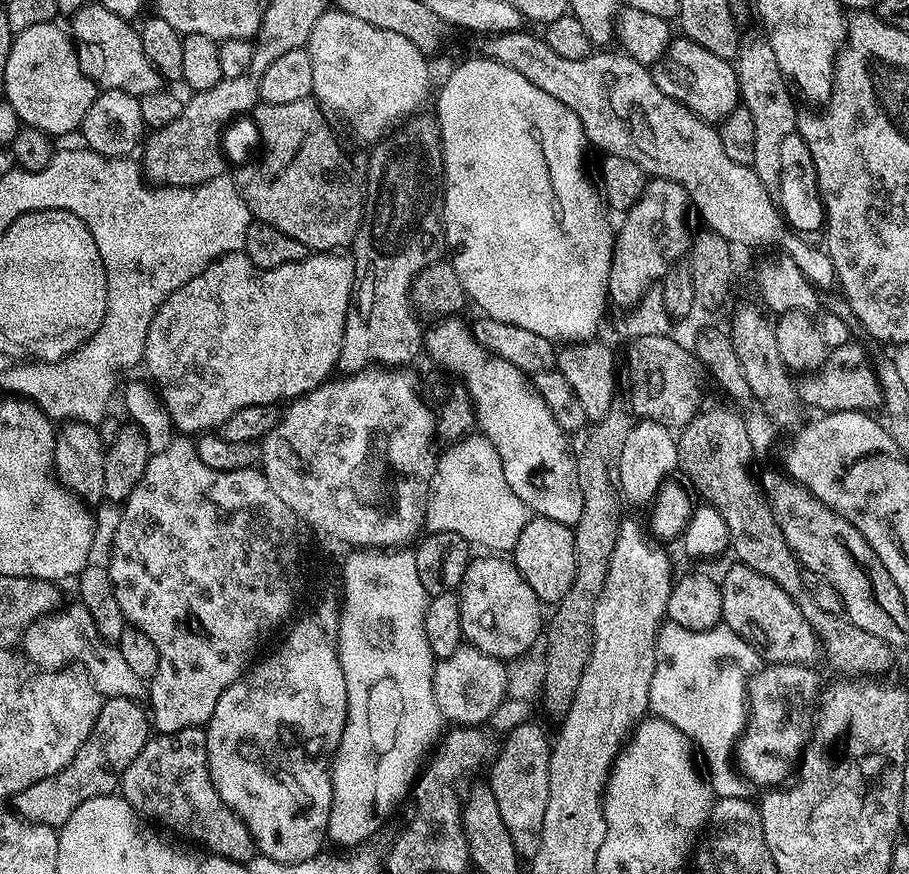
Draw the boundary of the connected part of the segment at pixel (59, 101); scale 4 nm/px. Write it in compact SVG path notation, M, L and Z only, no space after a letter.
M53 22L42 26L30 26L30 30L15 33L10 54L6 58L6 70L2 73L3 99L10 106L14 106L21 125L47 132L53 138L64 136L67 132L75 133L86 118L86 110L94 106L98 95L97 81L84 74L79 65L79 54L73 37L65 29L64 33L58 25L59 23Z

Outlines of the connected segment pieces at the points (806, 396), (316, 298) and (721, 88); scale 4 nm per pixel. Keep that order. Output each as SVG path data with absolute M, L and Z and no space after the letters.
M849 342L846 346L831 349L824 364L815 372L803 377L804 385L798 388L798 396L812 408L821 408L821 413L830 412L867 412L881 407L878 380L873 369L873 361L868 361L868 354L863 346Z
M340 250L318 252L309 254L298 262L290 262L286 266L256 268L254 262L250 262L250 258L243 252L231 252L225 256L219 256L213 264L206 266L206 270L202 270L202 274L190 278L190 282L186 282L186 286L174 290L174 294L170 294L166 298L166 302L162 302L162 306L158 306L158 310L154 314L154 322L150 322L150 334L146 334L143 363L148 364L148 372L152 375L151 383L159 393L165 410L169 412L172 427L177 433L203 434L209 430L219 429L220 424L226 422L226 418L230 418L230 414L234 414L246 406L279 405L280 400L291 402L296 397L304 396L310 390L314 390L333 375L334 369L340 363L344 328L348 324L348 310L352 307L356 287L356 261L351 255L344 255L348 254Z
M673 39L663 56L651 65L654 82L662 94L674 98L679 104L685 104L707 124L719 125L740 104L740 87L733 61L718 58L718 54L710 54L710 50L698 46L698 42L679 39Z

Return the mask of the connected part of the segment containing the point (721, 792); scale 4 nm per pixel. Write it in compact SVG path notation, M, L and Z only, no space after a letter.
M664 622L656 634L656 669L654 678L650 678L649 709L659 719L678 726L678 730L682 730L682 734L686 734L698 749L699 755L700 752L704 755L704 760L708 763L706 776L717 797L745 798L749 795L749 785L734 767L733 756L746 723L746 681L750 676L747 668L755 660L758 660L756 649L749 646L741 636L734 634L734 630L723 626L711 628L708 632L695 632Z

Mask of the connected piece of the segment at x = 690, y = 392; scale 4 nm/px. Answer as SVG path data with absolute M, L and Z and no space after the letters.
M671 335L642 337L632 344L632 411L640 420L653 420L662 426L679 430L687 426L701 411L700 391L705 373L699 360Z

